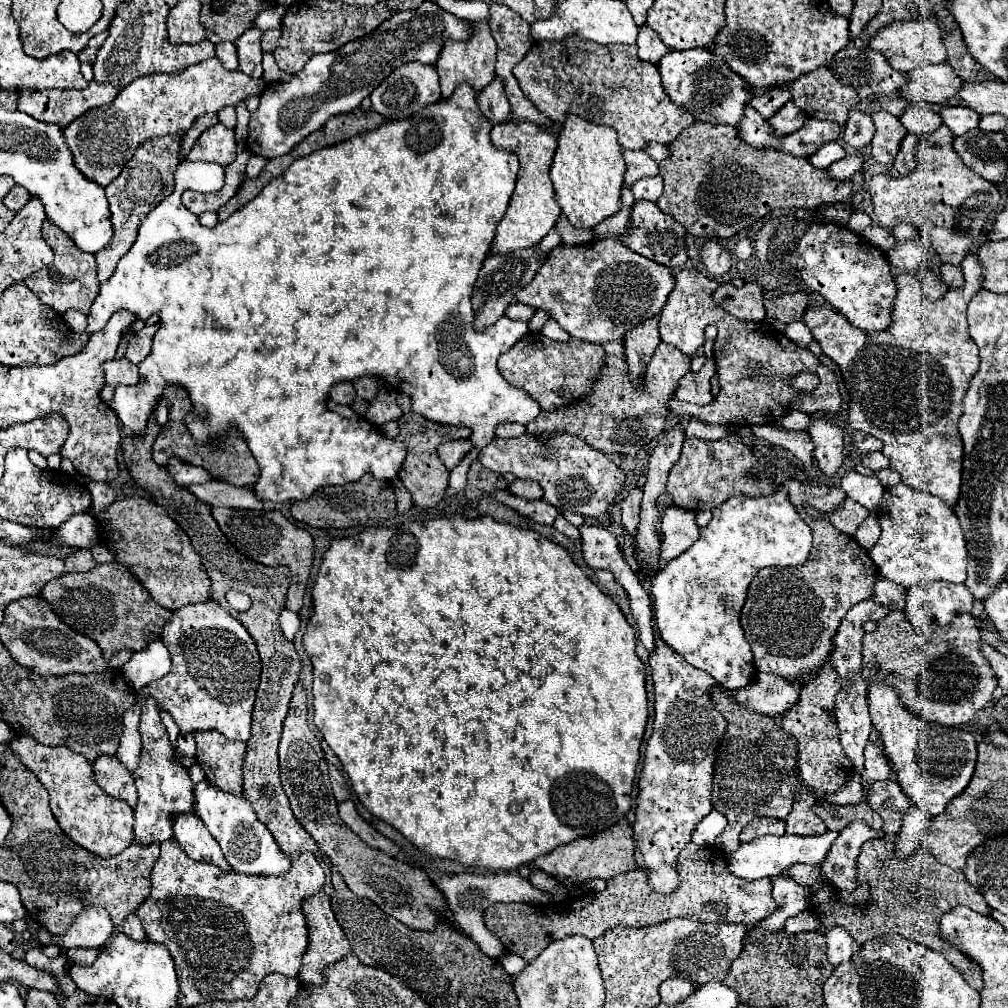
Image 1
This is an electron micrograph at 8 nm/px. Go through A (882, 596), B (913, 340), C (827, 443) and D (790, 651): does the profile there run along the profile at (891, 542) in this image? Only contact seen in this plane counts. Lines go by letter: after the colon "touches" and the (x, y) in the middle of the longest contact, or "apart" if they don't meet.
A: touches (893, 581)
B: touches (930, 494)
C: apart
D: touches (873, 563)

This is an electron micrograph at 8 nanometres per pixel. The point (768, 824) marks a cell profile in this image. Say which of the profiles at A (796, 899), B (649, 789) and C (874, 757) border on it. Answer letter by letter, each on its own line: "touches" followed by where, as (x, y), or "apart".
A: apart
B: apart
C: apart

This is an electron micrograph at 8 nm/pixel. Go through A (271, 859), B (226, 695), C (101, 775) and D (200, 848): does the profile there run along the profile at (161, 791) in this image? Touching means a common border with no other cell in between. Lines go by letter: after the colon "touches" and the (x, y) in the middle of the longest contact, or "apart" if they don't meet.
A: touches (193, 798)
B: touches (154, 698)
C: touches (136, 790)
D: touches (174, 821)

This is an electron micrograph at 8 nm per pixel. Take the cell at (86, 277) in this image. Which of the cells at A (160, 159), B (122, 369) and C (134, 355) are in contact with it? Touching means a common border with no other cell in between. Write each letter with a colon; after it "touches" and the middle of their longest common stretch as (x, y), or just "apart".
A: touches (95, 268)
B: apart
C: apart

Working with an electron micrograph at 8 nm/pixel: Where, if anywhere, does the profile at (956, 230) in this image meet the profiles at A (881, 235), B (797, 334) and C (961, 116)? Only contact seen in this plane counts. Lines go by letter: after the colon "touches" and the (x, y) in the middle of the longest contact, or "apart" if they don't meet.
A: touches (882, 225)
B: apart
C: touches (949, 128)

